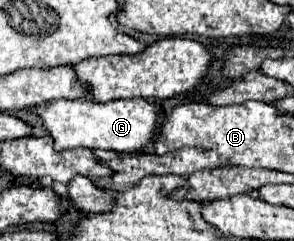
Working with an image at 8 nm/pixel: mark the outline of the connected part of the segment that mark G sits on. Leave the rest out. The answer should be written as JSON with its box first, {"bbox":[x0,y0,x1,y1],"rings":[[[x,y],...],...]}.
{"bbox":[32,98,156,152],"rings":[[[90,98],[82,100],[52,100],[32,108],[42,118],[42,126],[54,138],[56,150],[78,148],[80,144],[108,144],[108,146],[84,146],[102,148],[114,152],[138,152],[144,144],[150,144],[156,136],[156,106],[148,100],[112,100],[106,104]]]}

